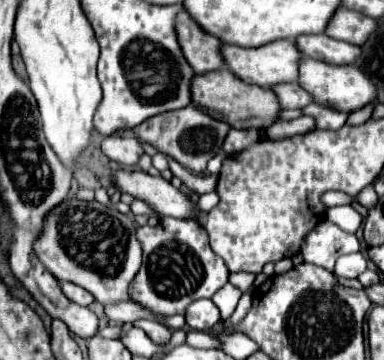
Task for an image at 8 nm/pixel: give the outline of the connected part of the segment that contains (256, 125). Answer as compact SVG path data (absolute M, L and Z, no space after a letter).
M227 67L217 69L215 73L203 73L195 75L195 81L191 81L191 103L205 109L209 117L217 117L227 121L235 129L261 129L267 131L267 127L273 125L279 103L271 89L263 89L259 85L243 83L239 77L235 77Z

